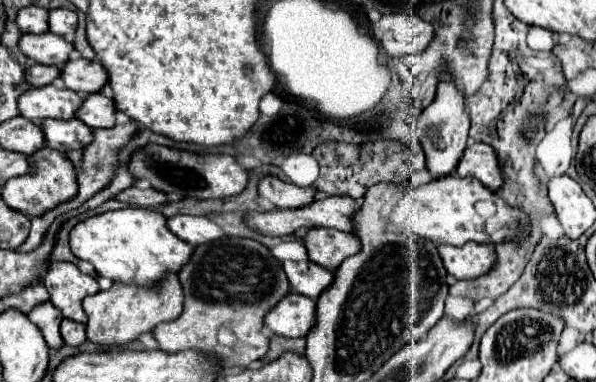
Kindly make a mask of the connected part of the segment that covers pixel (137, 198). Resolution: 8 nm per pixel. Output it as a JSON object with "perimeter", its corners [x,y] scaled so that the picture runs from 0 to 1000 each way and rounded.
{"perimeter":[[[221,484],[208,500],[201,500],[195,510],[198,526],[215,531],[215,537],[228,537],[228,542],[258,542],[279,526],[279,510],[255,495],[255,490],[235,490],[235,484]]]}

